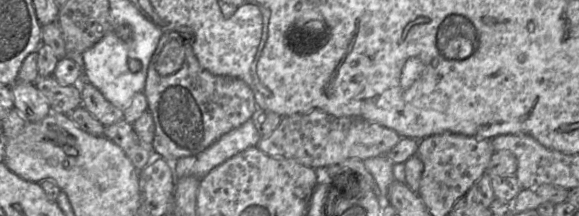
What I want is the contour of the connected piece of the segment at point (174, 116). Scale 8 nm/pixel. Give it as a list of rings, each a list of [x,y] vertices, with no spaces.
[[[189,28],[163,32],[149,62],[143,90],[148,102],[147,110],[152,114],[155,123],[152,142],[154,155],[170,163],[201,153],[221,136],[250,120],[257,110],[254,94],[244,81],[229,76],[212,75],[200,66],[193,52],[192,41],[192,31]]]

